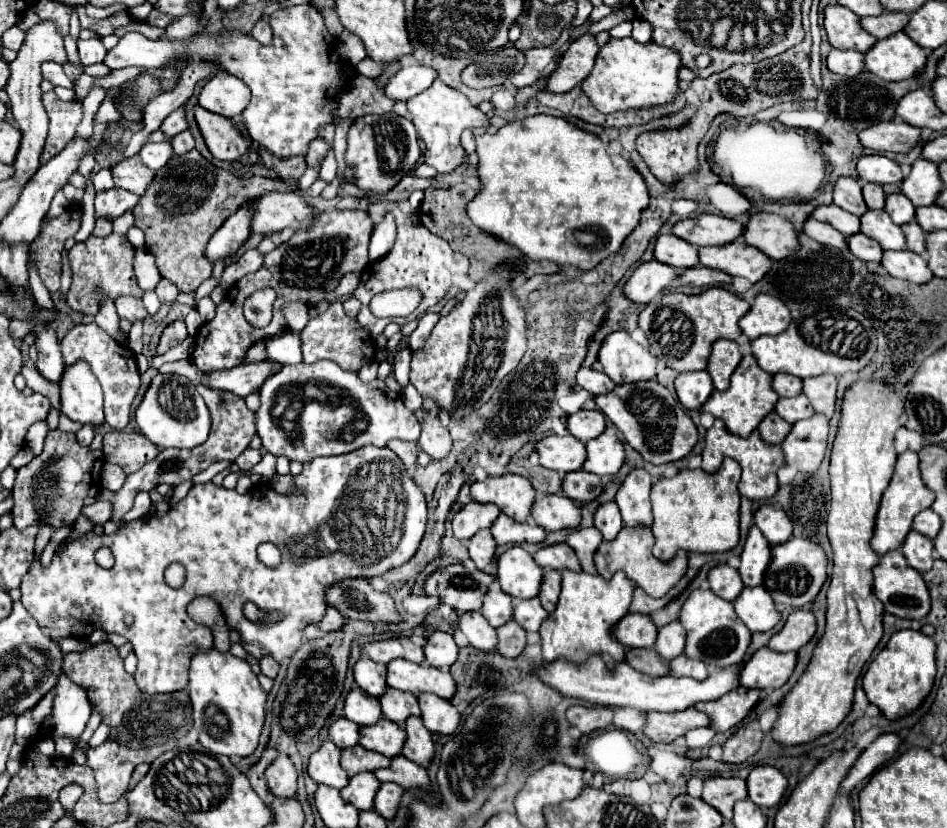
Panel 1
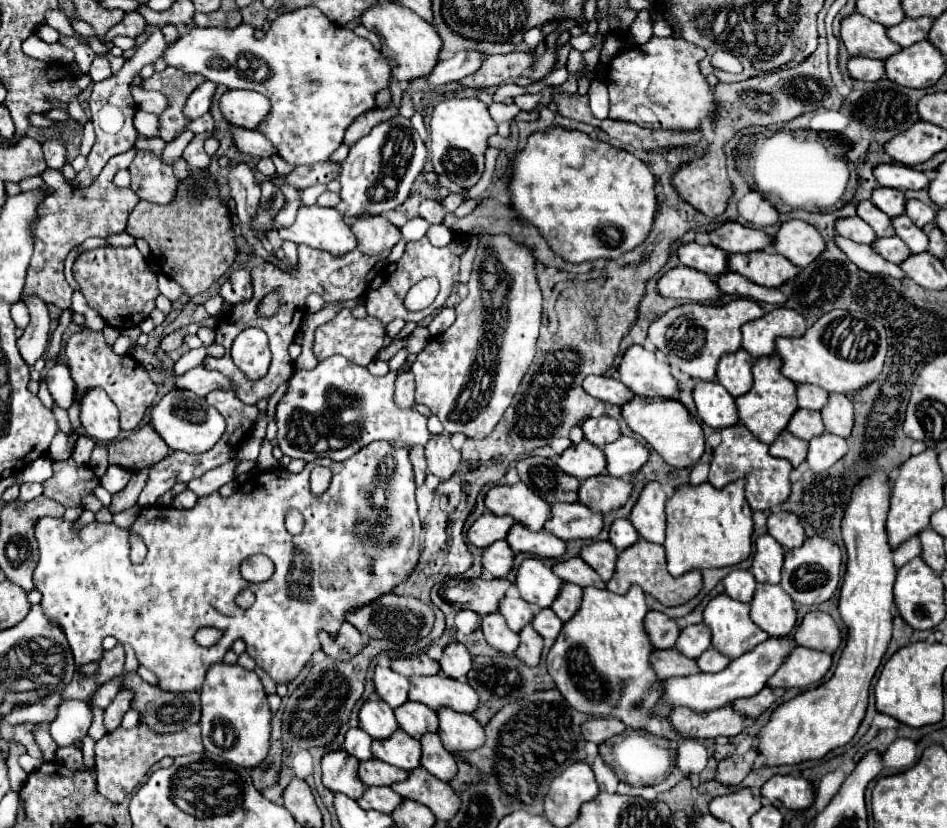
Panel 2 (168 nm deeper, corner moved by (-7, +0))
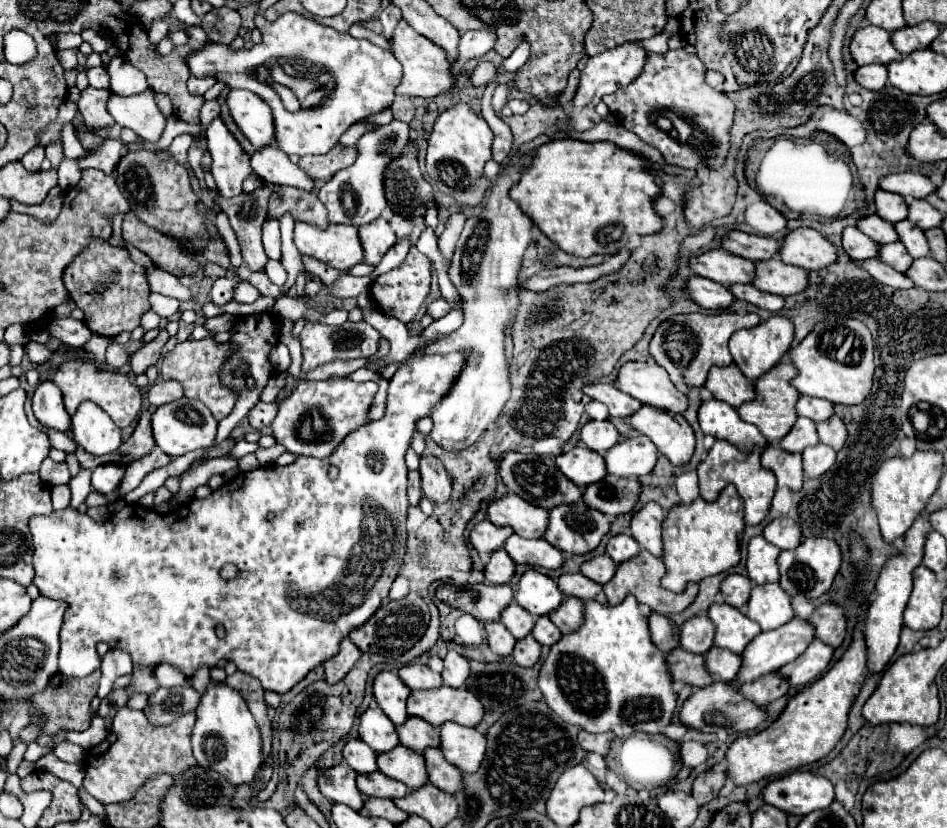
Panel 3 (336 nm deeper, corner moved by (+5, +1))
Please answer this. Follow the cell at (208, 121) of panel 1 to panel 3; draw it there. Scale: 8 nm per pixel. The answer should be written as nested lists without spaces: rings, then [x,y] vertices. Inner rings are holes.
[[[273,144],[251,156],[251,168],[257,176],[261,176],[263,182],[271,182],[279,186],[293,186],[293,188],[307,190],[307,192],[319,190],[319,184],[313,178],[305,176],[305,172],[297,164],[293,164],[289,156],[277,150],[277,146]]]

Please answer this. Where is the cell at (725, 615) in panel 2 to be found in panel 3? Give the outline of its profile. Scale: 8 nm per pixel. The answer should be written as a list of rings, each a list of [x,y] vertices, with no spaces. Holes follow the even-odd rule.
[[[713,604],[707,614],[717,628],[715,646],[727,648],[735,654],[741,654],[747,644],[761,632],[757,622],[749,620],[739,608],[729,604]]]

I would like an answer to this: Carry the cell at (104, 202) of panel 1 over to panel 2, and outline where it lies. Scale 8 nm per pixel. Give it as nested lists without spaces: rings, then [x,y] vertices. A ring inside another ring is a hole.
[[[135,149],[111,157],[89,189],[75,189],[65,181],[61,171],[45,169],[45,175],[41,177],[53,189],[53,193],[39,205],[39,221],[33,227],[35,251],[31,257],[31,265],[27,269],[27,283],[25,283],[27,295],[37,295],[45,303],[53,303],[61,309],[67,309],[71,305],[73,289],[69,287],[63,275],[65,257],[71,251],[71,247],[83,243],[87,237],[107,237],[111,233],[125,231],[127,217],[139,203],[139,197],[130,187],[115,187],[113,177],[117,170],[128,168],[133,157]]]

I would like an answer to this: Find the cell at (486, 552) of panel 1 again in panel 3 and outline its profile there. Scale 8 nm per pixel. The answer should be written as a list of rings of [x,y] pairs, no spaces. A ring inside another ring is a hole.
[[[497,550],[491,554],[489,564],[485,566],[485,578],[491,584],[509,584],[515,576],[517,564],[509,558],[505,550]]]

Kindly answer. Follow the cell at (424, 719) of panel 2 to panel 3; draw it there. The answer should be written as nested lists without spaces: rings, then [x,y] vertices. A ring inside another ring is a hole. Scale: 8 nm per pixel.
[[[409,718],[403,726],[397,726],[397,734],[401,744],[415,752],[423,752],[425,748],[439,748],[441,744],[439,728],[433,728],[421,718]]]

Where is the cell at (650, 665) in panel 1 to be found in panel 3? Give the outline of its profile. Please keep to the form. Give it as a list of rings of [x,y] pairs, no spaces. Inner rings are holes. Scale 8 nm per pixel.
[[[675,648],[667,656],[667,666],[673,680],[683,680],[689,686],[709,686],[713,676],[705,668],[705,656],[685,652],[685,648]]]

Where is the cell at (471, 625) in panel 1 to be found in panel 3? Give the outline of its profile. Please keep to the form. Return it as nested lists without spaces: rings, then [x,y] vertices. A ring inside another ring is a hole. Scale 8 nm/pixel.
[[[487,622],[485,624],[485,632],[487,632],[487,642],[489,648],[499,654],[499,656],[511,656],[517,640],[511,636],[511,632],[501,624],[501,622]]]

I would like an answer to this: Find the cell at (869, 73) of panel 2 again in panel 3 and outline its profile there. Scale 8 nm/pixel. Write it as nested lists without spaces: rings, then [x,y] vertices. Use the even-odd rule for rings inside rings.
[[[869,64],[869,66],[861,66],[855,74],[855,80],[863,86],[863,88],[869,88],[869,90],[877,90],[877,88],[883,88],[887,84],[887,68],[881,66],[881,64]]]

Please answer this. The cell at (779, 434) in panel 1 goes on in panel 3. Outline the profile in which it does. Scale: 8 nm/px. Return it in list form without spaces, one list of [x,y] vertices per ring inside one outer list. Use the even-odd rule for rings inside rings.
[[[769,446],[761,454],[761,464],[765,470],[771,470],[777,476],[779,488],[785,486],[791,492],[799,492],[803,488],[801,454],[789,454],[777,446]]]

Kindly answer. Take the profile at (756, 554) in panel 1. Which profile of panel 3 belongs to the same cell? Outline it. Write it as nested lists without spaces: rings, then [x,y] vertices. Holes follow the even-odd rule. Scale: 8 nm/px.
[[[755,536],[749,542],[749,558],[747,558],[747,574],[753,584],[767,584],[779,582],[779,568],[777,556],[779,548],[769,544],[763,536]]]

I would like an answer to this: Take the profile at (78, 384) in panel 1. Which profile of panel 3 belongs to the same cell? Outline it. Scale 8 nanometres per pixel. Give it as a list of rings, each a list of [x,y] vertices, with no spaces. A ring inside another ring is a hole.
[[[83,402],[73,416],[73,438],[93,456],[117,452],[121,446],[121,428],[97,404]]]

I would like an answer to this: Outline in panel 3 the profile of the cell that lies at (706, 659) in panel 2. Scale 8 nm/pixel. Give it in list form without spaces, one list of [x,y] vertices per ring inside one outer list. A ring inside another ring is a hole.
[[[713,646],[705,654],[705,662],[707,662],[707,670],[715,678],[721,678],[725,682],[733,680],[733,676],[737,676],[737,668],[741,668],[741,656],[733,652],[725,652],[725,648],[717,648],[717,646]]]

